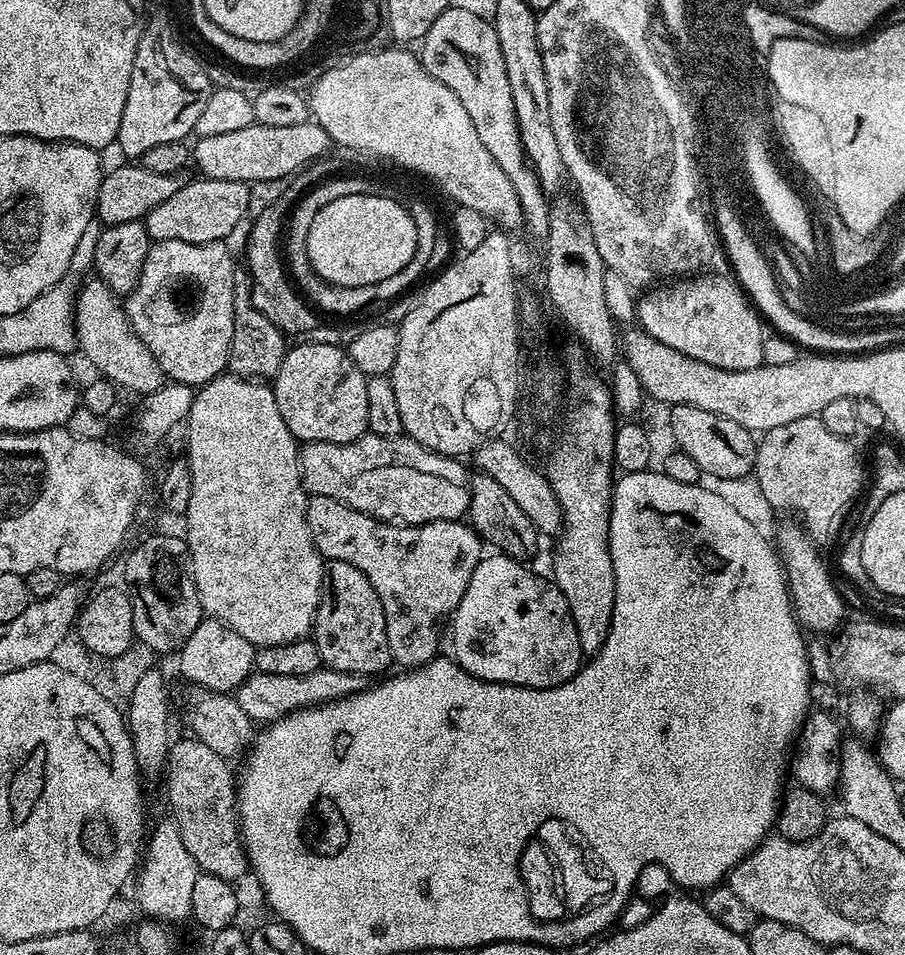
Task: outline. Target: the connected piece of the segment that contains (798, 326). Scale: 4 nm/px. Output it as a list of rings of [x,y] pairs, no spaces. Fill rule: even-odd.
[[[715,210],[714,224],[718,229],[719,239],[724,245],[724,252],[731,264],[734,279],[744,289],[745,296],[754,305],[757,313],[769,325],[773,324],[784,336],[789,336],[796,344],[801,344],[801,349],[815,350],[820,354],[860,354],[873,347],[874,341],[870,338],[845,338],[844,336],[833,336],[826,326],[815,324],[807,320],[807,315],[795,312],[786,304],[780,293],[781,285],[778,283],[777,273],[770,263],[769,257],[756,245],[756,240],[744,229],[744,224],[737,212],[723,212]],[[716,219],[716,220],[715,220]],[[768,320],[769,321],[768,321]]]

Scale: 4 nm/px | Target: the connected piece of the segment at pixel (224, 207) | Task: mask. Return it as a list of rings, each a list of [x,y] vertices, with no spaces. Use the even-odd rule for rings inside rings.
[[[189,179],[178,194],[154,206],[154,210],[144,217],[142,223],[148,231],[149,241],[181,240],[191,244],[225,241],[241,227],[240,219],[248,212],[248,188],[242,180]]]

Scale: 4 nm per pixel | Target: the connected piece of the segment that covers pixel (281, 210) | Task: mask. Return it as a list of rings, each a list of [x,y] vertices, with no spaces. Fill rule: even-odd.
[[[321,158],[296,173],[283,185],[280,196],[276,196],[256,216],[252,229],[247,229],[248,244],[243,259],[252,279],[252,296],[258,310],[262,312],[288,338],[294,338],[305,330],[314,330],[318,323],[317,313],[311,304],[300,295],[288,274],[282,255],[282,237],[286,221],[302,193],[321,183],[329,174],[337,171],[336,164],[329,158]],[[333,171],[333,172],[332,172]],[[328,172],[328,173],[327,173]],[[316,316],[317,317],[316,317]]]

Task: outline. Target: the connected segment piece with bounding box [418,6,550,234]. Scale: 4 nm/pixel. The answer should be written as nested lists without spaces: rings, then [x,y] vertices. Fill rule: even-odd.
[[[450,6],[438,19],[433,20],[430,30],[424,35],[419,48],[418,57],[425,70],[438,82],[445,83],[458,96],[459,101],[470,114],[470,119],[474,122],[474,127],[478,130],[478,137],[482,138],[483,145],[490,150],[491,157],[494,158],[494,162],[498,162],[506,177],[510,178],[510,183],[518,194],[518,202],[522,206],[524,224],[540,234],[547,233],[550,196],[538,182],[538,178],[532,167],[529,166],[526,154],[522,150],[522,138],[518,134],[518,118],[514,114],[514,97],[510,94],[510,78],[506,78],[506,62],[502,62],[502,46],[498,46],[495,23],[488,21],[487,24],[482,17],[476,16],[468,8]]]

